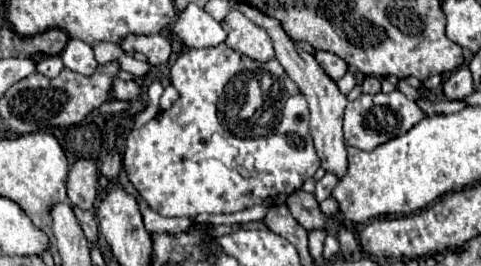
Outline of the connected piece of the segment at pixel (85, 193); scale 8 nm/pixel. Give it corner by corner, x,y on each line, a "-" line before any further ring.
78,159
68,169
66,189
72,205
80,209
92,209
98,187
98,169
90,159

